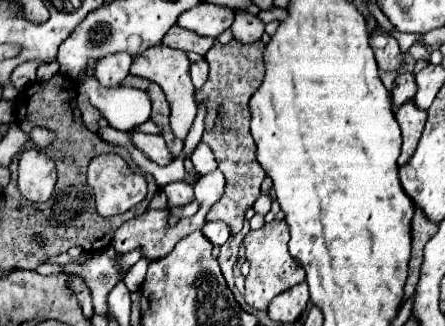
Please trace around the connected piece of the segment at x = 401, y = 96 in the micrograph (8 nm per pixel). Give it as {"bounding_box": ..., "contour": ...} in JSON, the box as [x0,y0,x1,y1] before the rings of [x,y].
{"bounding_box":[392,72,416,106],"contour":[[[402,72],[398,74],[394,88],[392,88],[392,100],[396,106],[412,100],[416,94],[416,82],[414,82],[414,74],[412,72]]]}

